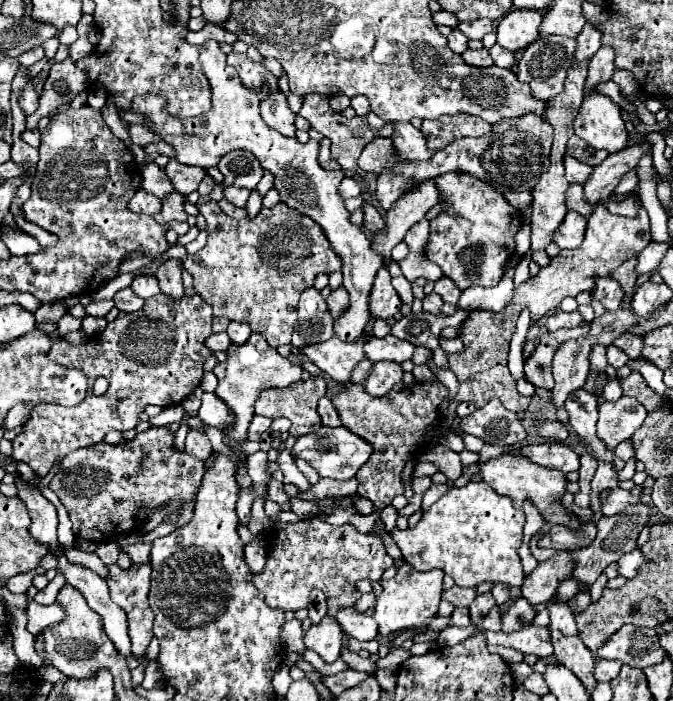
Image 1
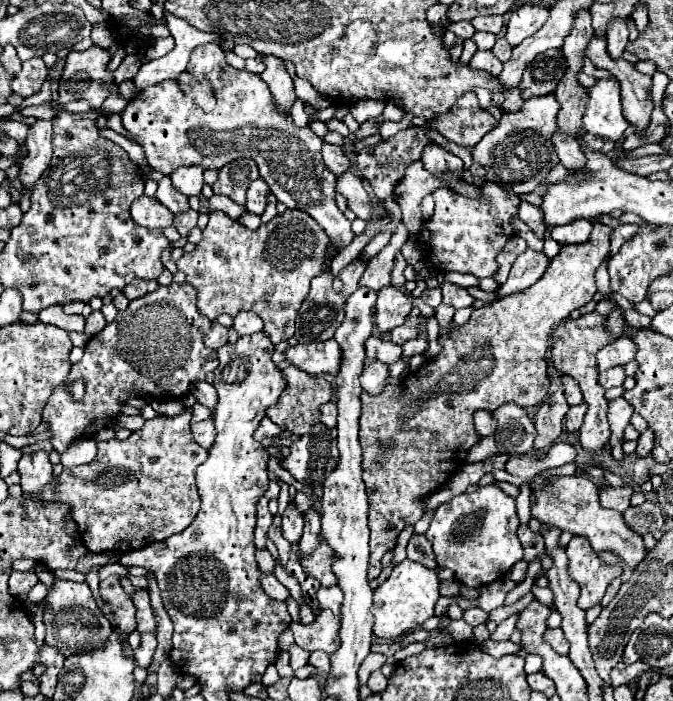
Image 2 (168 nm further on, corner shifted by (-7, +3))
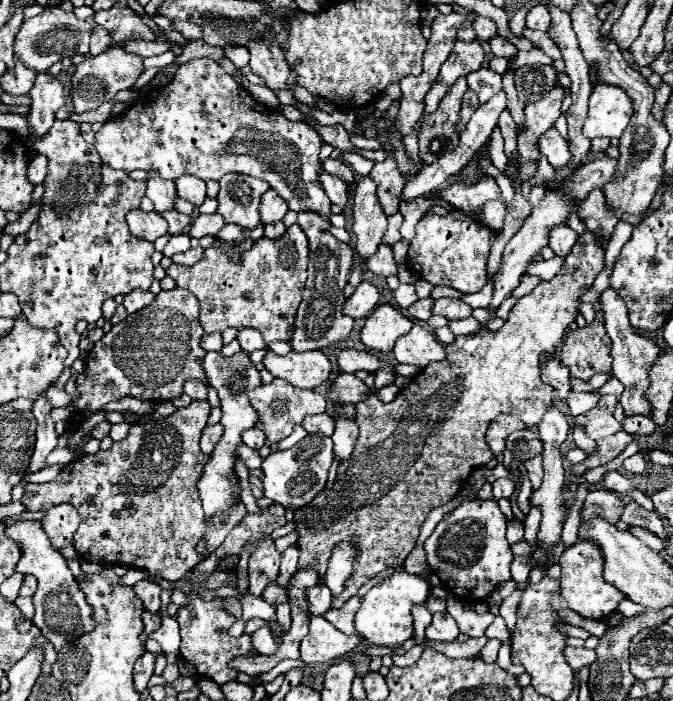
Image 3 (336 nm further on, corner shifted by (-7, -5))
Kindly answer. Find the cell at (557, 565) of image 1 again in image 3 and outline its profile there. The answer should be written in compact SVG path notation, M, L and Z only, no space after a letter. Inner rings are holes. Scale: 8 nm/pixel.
M578 540L574 546L564 550L564 554L560 556L560 566L562 566L562 578L560 578L562 596L566 598L568 608L572 612L576 612L582 618L602 620L618 610L618 604L624 598L624 594L602 578L602 550L598 550L596 542Z

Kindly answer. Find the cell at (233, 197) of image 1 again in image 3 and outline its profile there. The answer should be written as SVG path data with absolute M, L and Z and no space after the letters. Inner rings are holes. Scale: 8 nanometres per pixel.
M268 190L264 196L262 196L262 204L260 204L260 216L262 216L262 224L274 224L278 220L282 220L288 212L288 206L284 202L284 198L274 192L274 190Z

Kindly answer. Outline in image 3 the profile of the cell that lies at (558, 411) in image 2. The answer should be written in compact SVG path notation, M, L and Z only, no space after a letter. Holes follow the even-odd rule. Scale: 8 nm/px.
M536 456L534 460L526 460L524 462L524 472L528 474L530 482L532 482L532 492L538 490L538 486L542 484L542 456Z

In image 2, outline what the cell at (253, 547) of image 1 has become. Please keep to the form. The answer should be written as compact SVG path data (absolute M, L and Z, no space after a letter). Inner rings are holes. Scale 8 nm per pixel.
M262 572L260 574L260 584L266 590L266 594L274 600L286 600L290 596L290 592L276 580L276 576L272 572Z

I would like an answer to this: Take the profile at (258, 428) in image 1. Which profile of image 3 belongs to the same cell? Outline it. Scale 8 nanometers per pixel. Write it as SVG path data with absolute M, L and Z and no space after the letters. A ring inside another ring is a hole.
M250 428L250 430L246 430L246 432L242 434L242 442L244 442L248 448L252 448L252 450L260 450L260 448L264 446L264 440L266 440L266 436L264 436L262 430L258 430L258 428Z

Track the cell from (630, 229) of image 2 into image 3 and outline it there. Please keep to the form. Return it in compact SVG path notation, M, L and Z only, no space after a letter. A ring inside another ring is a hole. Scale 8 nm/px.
M592 190L584 202L582 202L582 218L584 226L588 230L602 230L604 236L610 240L614 226L618 224L618 218L612 214L612 210L608 210L606 200L602 190Z

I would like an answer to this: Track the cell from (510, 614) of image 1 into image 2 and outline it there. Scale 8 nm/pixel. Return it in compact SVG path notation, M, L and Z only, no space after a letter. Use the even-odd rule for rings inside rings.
M512 614L510 618L506 618L504 622L498 624L496 632L492 634L492 640L508 640L512 636L512 632L516 630L516 622L518 622L520 614Z

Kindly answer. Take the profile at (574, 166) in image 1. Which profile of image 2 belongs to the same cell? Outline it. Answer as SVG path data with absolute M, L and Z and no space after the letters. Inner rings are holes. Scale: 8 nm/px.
M558 130L558 132L554 132L552 142L554 142L554 148L556 148L560 162L568 170L582 170L582 166L586 164L586 156L584 156L578 140L574 140L574 138L570 138Z

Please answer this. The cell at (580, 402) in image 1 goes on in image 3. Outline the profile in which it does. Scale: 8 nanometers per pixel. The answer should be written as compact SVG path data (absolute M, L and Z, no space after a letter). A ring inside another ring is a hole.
M550 354L550 358L542 358L542 382L550 384L562 400L572 392L568 380L570 380L570 372L566 366L560 364L558 356Z

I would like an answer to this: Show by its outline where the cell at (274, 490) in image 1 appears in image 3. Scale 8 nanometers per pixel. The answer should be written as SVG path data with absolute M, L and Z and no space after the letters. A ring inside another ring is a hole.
M290 546L284 554L282 554L282 564L280 564L280 574L276 578L278 586L282 586L288 592L290 586L290 578L296 574L298 570L298 548Z

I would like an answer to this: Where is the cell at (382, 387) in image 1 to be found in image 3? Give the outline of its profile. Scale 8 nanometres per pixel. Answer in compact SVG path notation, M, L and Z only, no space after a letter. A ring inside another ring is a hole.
M340 374L330 390L326 392L330 402L342 402L342 404L356 404L366 398L366 384L358 380L354 374Z

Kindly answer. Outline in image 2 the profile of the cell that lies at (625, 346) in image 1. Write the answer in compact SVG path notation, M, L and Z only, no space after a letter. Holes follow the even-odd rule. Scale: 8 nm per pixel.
M620 336L618 340L610 342L610 346L604 346L598 354L596 354L596 360L598 360L598 370L604 372L612 366L618 366L618 364L626 364L630 360L634 360L634 354L638 352L638 348L634 346L634 340L628 338L628 336Z

